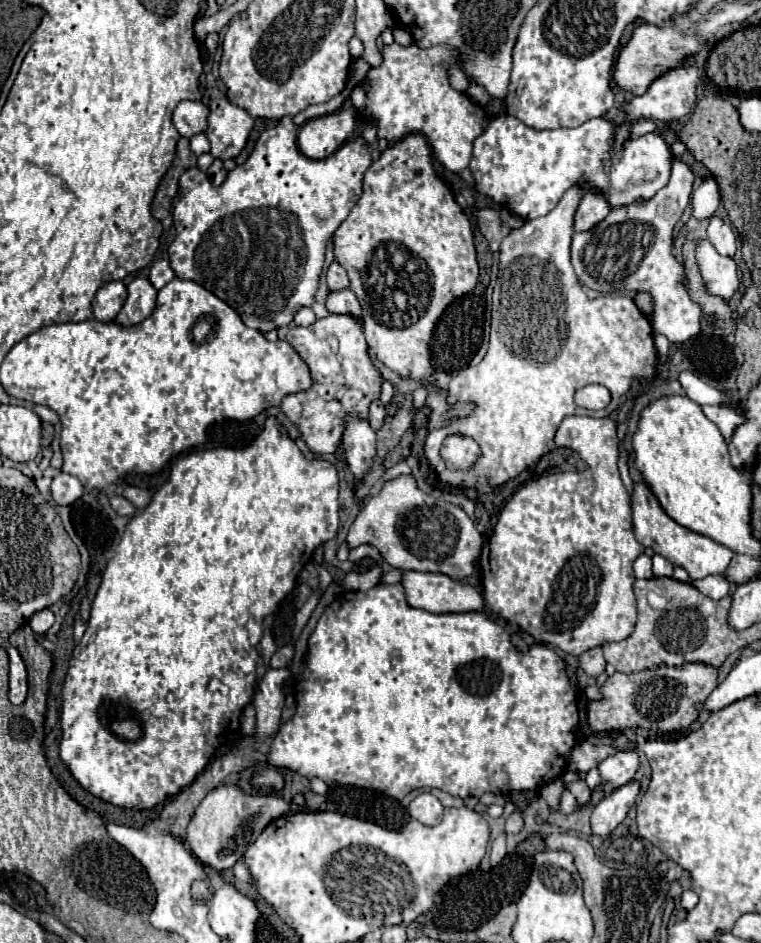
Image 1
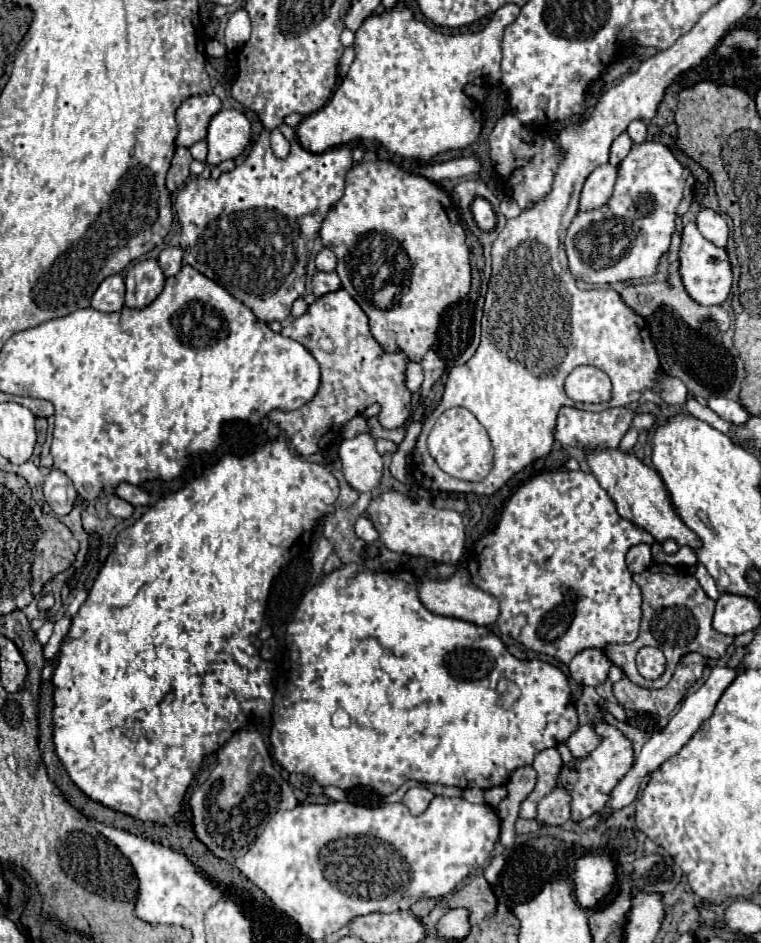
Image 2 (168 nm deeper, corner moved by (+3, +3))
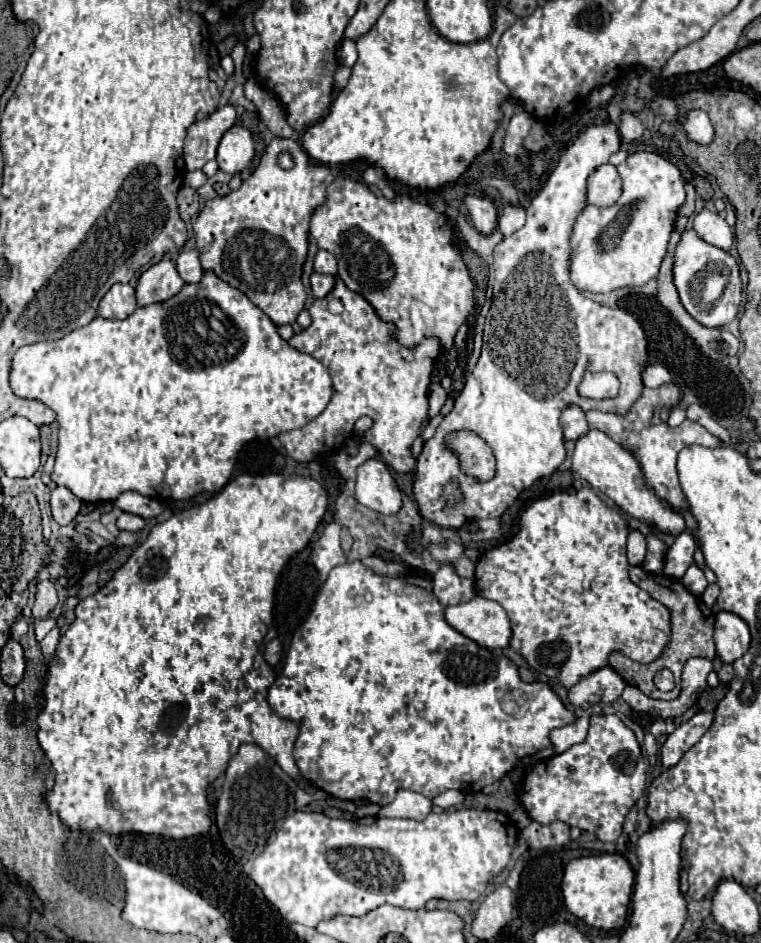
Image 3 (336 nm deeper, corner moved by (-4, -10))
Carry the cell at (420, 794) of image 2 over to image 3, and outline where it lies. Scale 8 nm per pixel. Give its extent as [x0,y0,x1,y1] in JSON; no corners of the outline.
[378,789,432,821]

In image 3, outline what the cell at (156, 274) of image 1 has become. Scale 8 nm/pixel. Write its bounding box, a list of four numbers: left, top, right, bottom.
[176,249,204,283]

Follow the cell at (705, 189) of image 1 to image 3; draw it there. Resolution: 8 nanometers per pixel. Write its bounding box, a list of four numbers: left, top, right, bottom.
[674,233,742,327]

